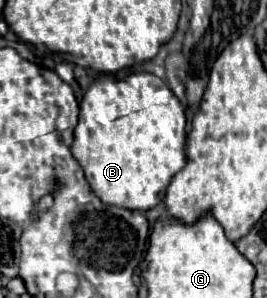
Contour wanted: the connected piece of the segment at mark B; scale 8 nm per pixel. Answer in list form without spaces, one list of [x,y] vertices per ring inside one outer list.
[[[138,71],[128,75],[102,75],[92,81],[80,101],[80,121],[74,129],[72,155],[84,169],[100,201],[124,209],[148,211],[164,201],[172,177],[186,165],[186,113],[164,79]]]

